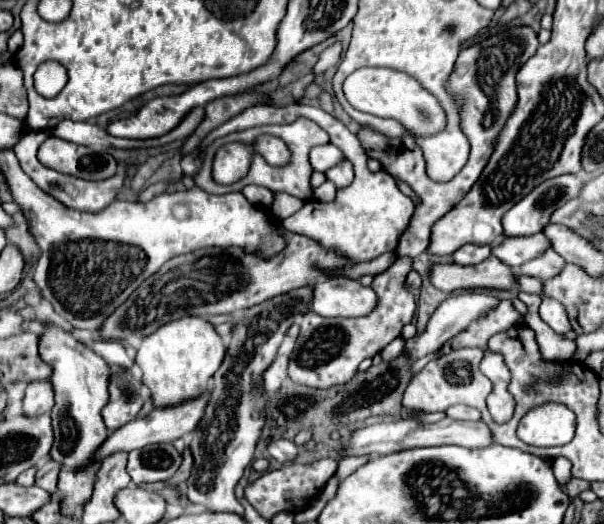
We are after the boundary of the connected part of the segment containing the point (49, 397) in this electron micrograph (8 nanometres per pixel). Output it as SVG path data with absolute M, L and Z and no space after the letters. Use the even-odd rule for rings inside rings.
M35 382L29 384L25 390L25 400L23 400L23 414L25 416L41 416L49 414L53 408L53 394L51 394L51 384L45 382Z

